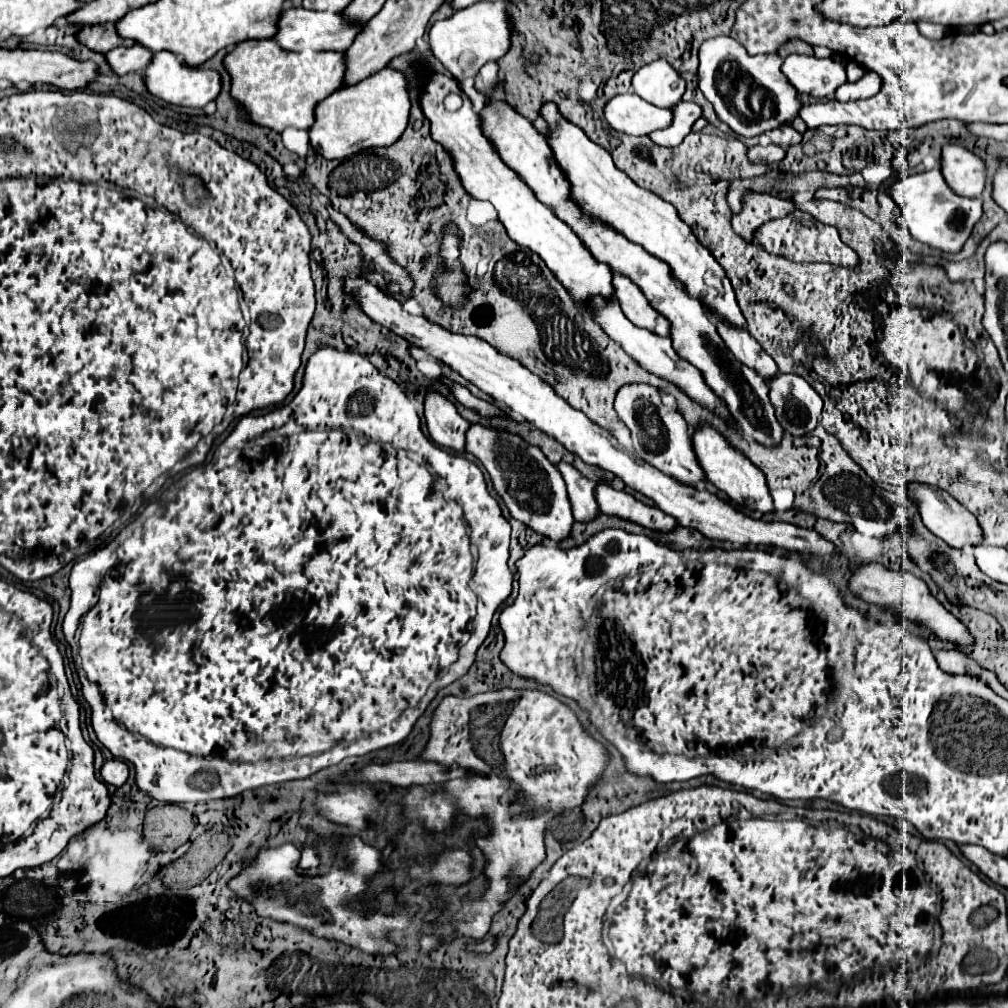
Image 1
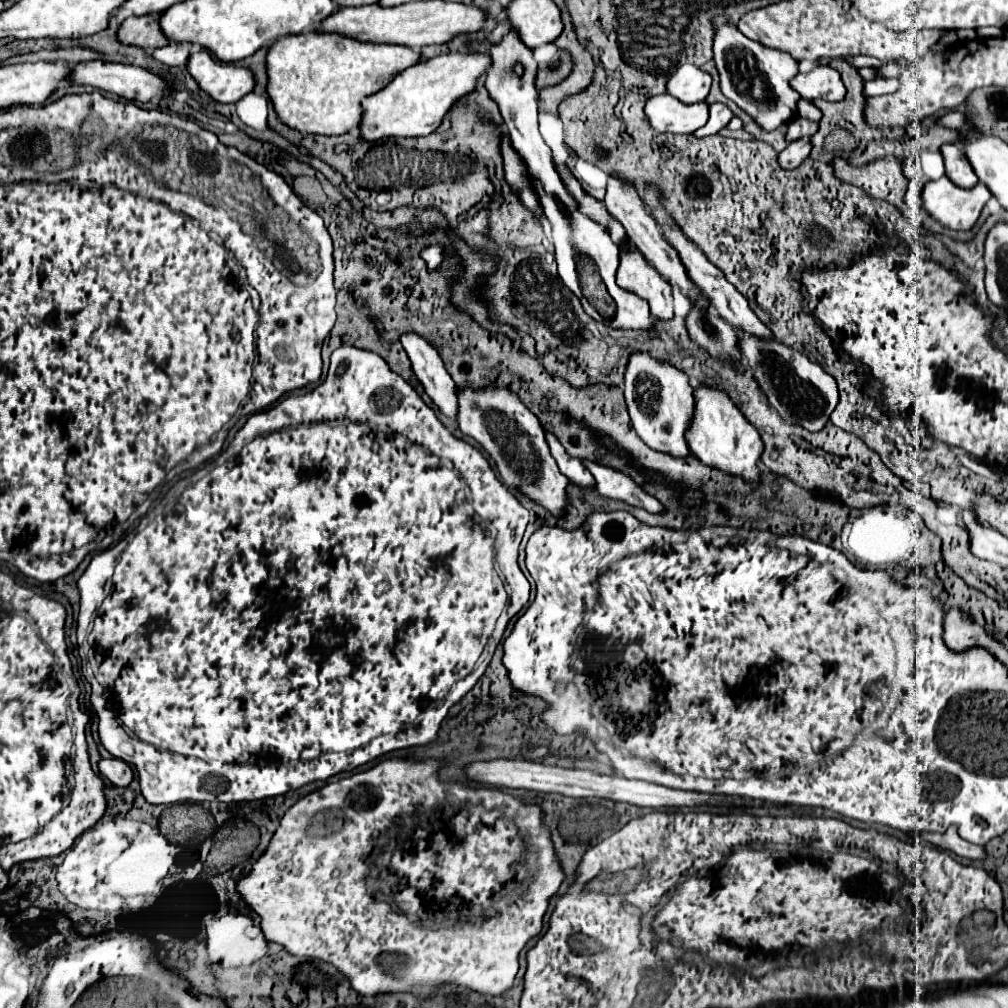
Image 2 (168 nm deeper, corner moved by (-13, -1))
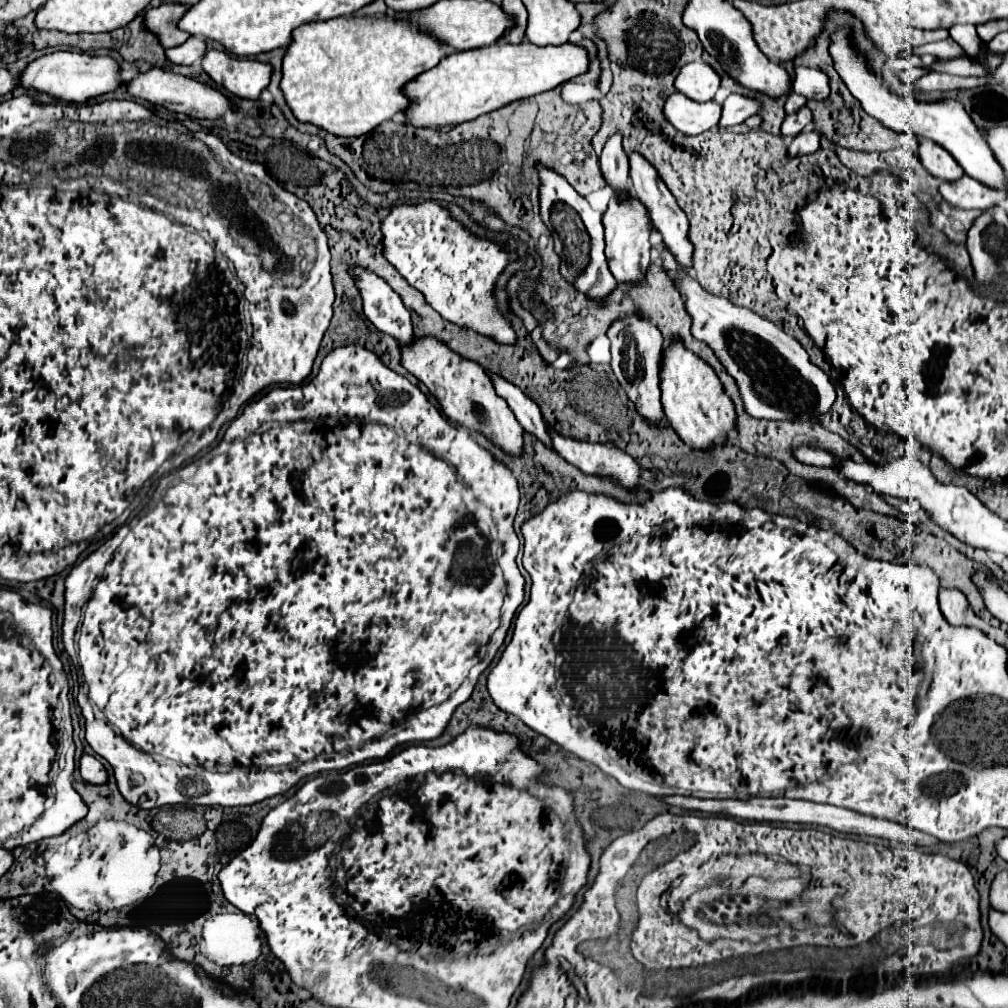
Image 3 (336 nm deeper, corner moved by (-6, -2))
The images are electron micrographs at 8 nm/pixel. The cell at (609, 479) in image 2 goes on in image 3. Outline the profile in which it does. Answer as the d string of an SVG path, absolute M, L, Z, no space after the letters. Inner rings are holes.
M546 423L548 435L552 439L552 447L558 455L562 455L568 463L578 467L588 475L606 475L614 477L622 487L632 489L638 485L638 463L612 441L608 443L590 443L560 435Z

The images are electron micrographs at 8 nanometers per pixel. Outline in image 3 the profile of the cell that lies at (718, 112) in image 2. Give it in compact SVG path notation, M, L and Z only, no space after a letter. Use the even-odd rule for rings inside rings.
M734 93L724 101L724 117L720 119L718 127L730 127L730 125L744 123L748 117L758 115L760 109L762 109L760 101Z

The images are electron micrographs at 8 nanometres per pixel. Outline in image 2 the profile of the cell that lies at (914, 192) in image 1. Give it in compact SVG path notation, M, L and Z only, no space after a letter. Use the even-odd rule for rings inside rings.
M947 176L939 178L939 180L933 180L933 182L927 182L923 192L921 192L921 202L923 202L923 208L925 212L937 220L943 228L949 228L949 230L971 230L979 216L981 216L981 210L985 206L985 202L991 198L991 192L987 190L987 186L983 184L977 184L975 188L971 190L965 190L965 188L959 188L955 186Z

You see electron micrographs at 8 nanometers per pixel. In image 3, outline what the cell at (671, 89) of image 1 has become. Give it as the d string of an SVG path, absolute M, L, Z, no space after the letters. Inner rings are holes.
M702 59L684 65L676 77L676 89L694 101L714 99L720 87L720 75Z

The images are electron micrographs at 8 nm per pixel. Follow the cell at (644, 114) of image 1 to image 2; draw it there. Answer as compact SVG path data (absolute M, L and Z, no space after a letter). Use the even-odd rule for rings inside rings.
M659 94L647 98L643 114L655 132L691 134L707 122L707 104L683 104L669 94Z

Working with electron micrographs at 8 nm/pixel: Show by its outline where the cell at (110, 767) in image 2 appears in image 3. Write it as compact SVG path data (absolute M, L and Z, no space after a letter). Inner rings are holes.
M82 755L78 769L80 769L80 777L82 777L86 783L102 785L102 783L106 783L106 779L108 779L104 765L102 765L96 757L92 757L92 755Z

